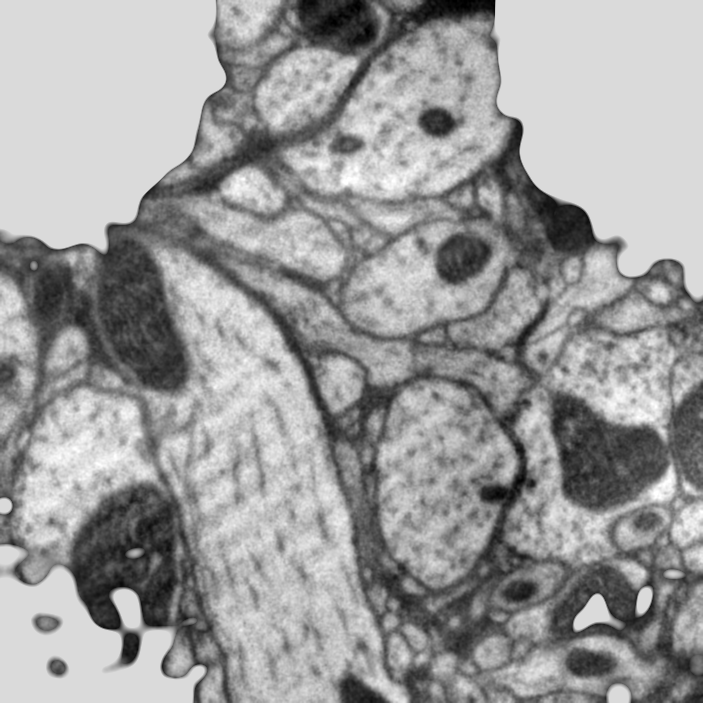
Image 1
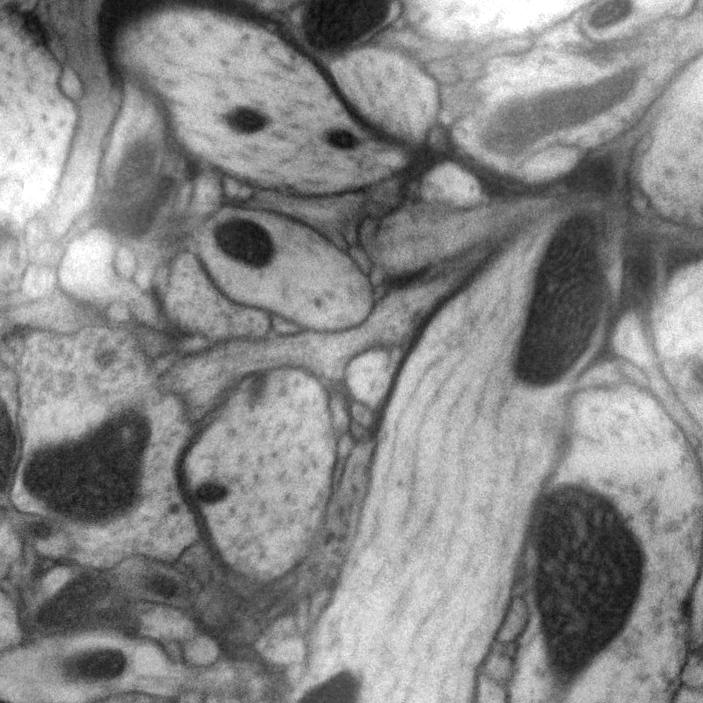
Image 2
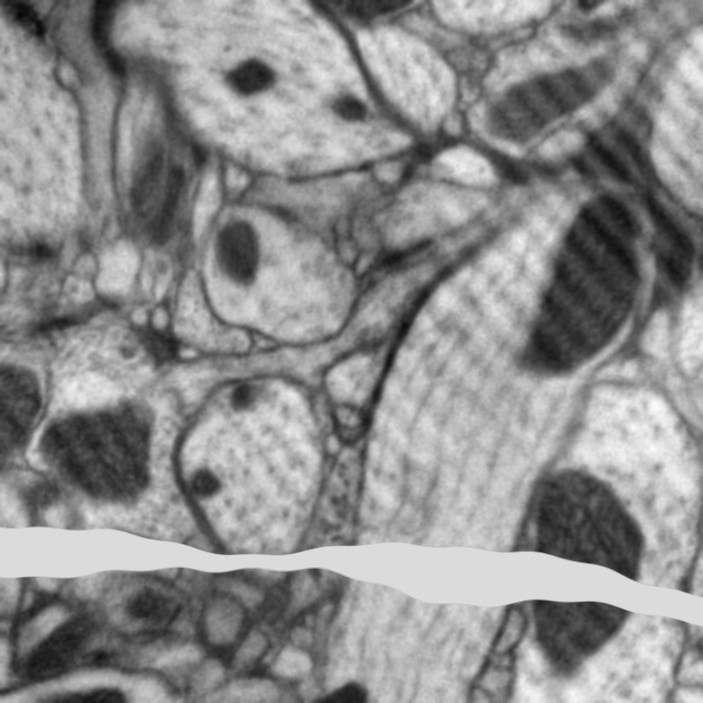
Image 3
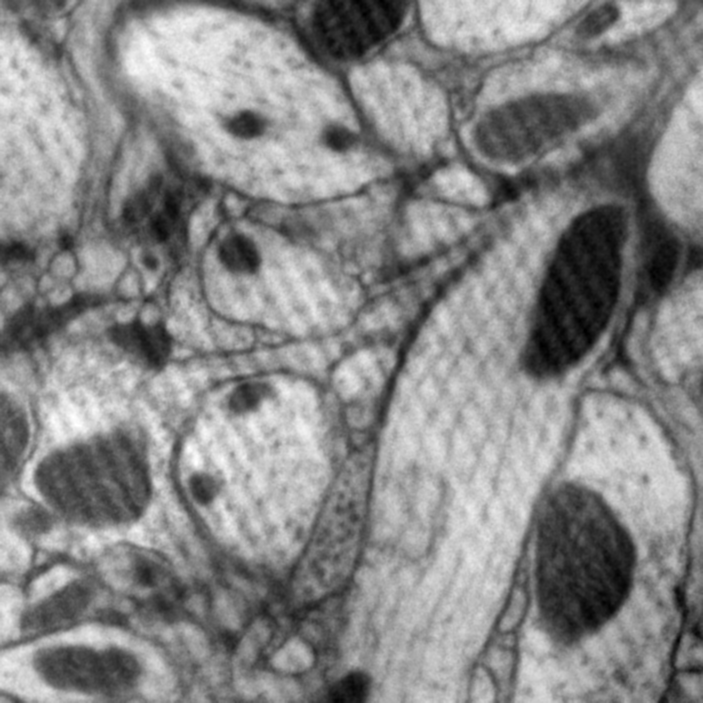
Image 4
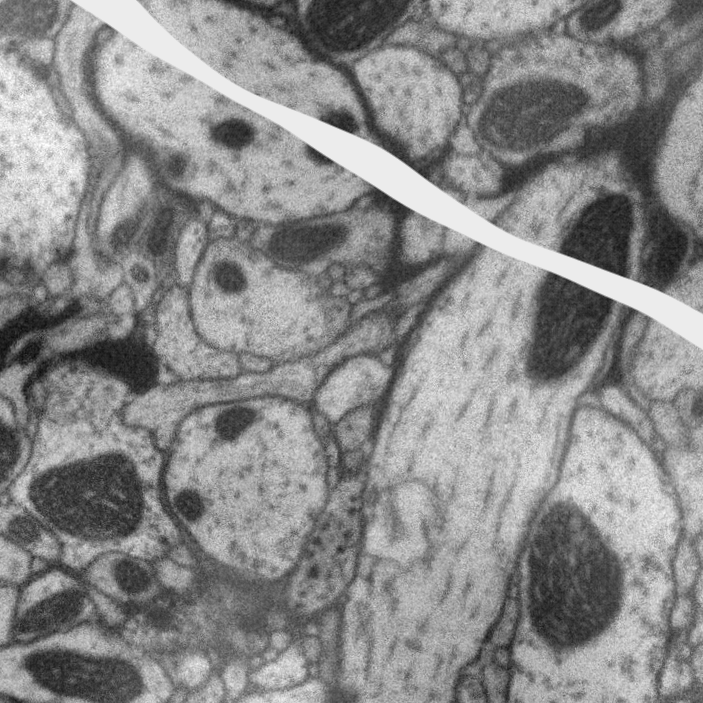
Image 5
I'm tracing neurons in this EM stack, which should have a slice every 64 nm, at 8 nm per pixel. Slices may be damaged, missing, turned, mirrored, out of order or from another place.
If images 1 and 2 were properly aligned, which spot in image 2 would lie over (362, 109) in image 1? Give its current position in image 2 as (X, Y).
(326, 107)

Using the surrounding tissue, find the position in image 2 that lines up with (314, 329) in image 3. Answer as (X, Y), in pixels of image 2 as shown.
(336, 317)

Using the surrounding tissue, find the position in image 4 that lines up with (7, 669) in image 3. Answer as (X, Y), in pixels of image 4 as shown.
(21, 621)

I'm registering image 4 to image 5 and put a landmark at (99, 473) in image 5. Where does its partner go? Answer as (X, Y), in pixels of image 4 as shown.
(107, 459)

